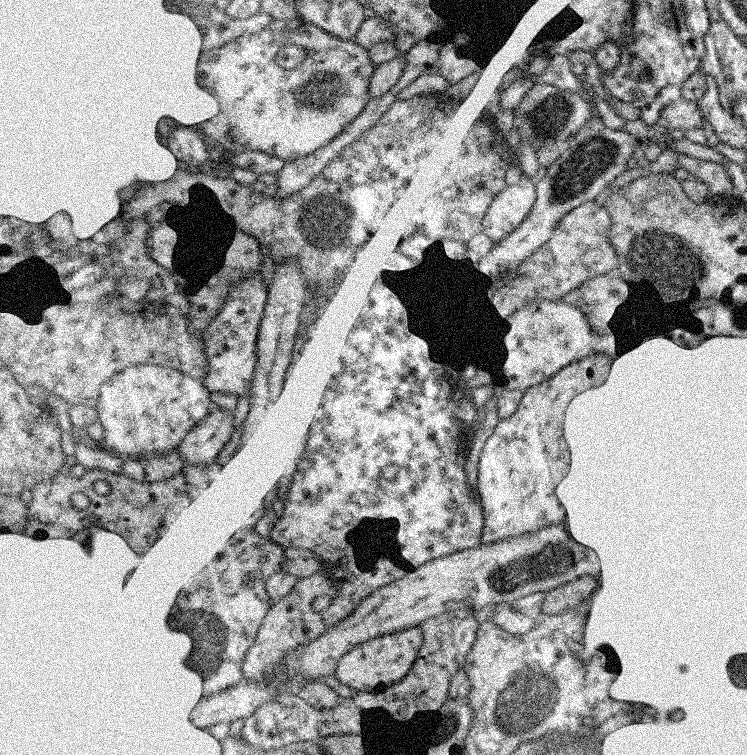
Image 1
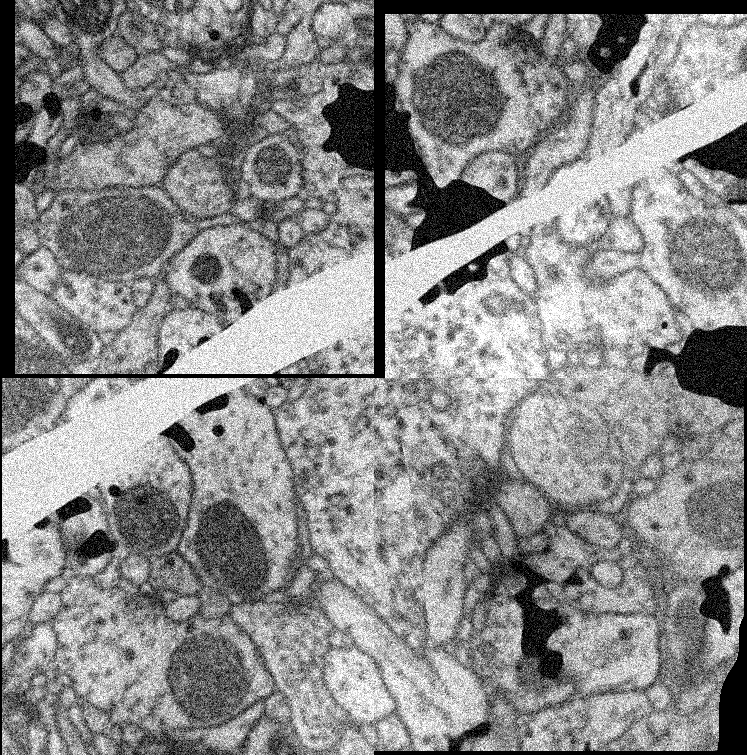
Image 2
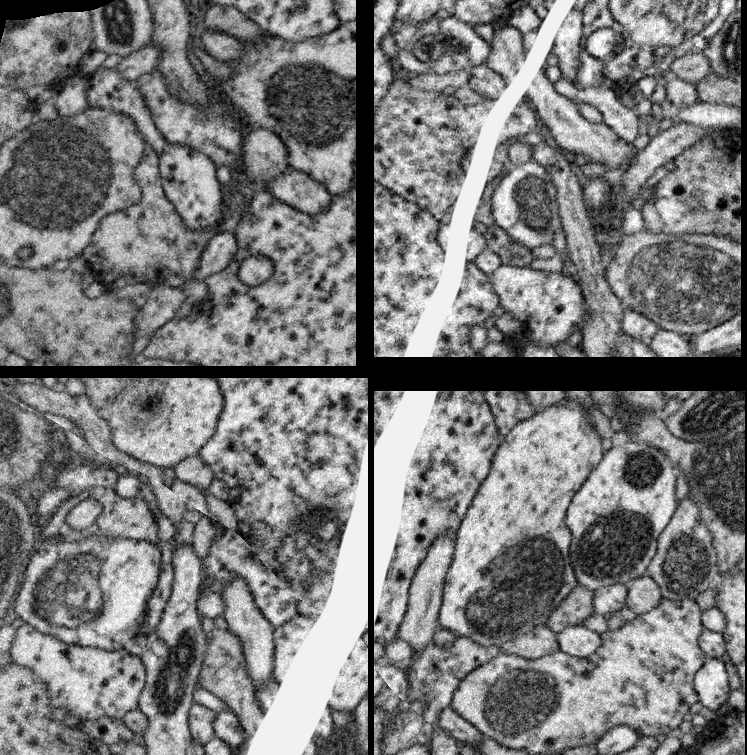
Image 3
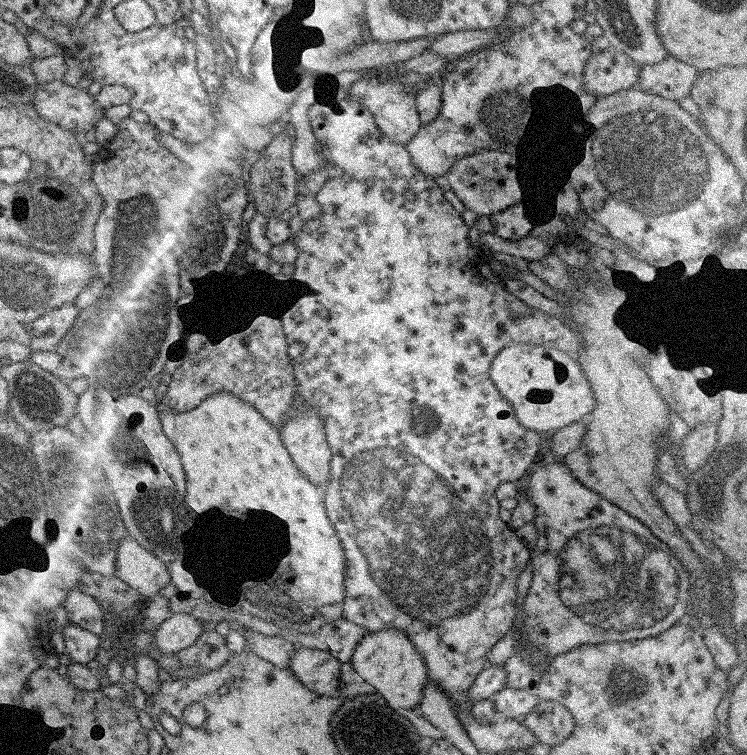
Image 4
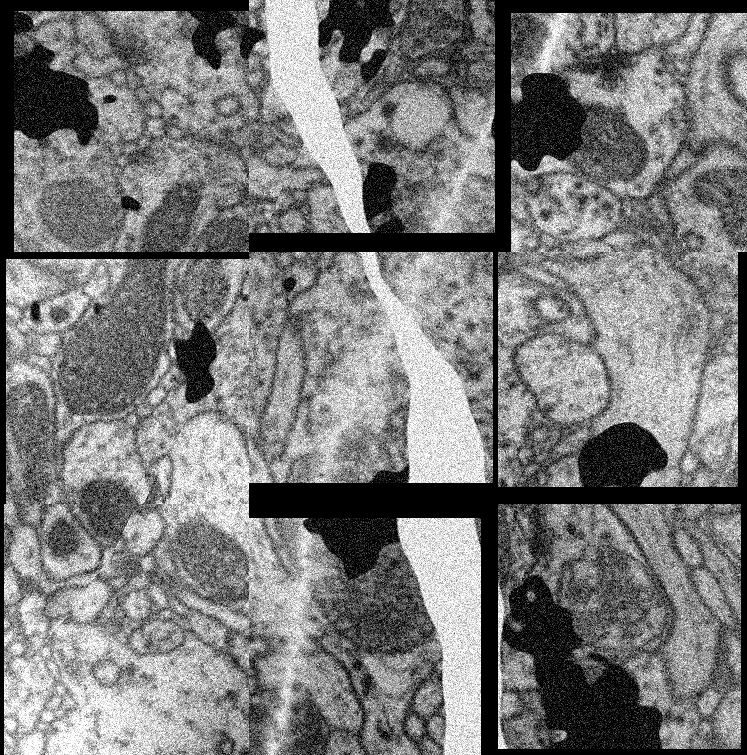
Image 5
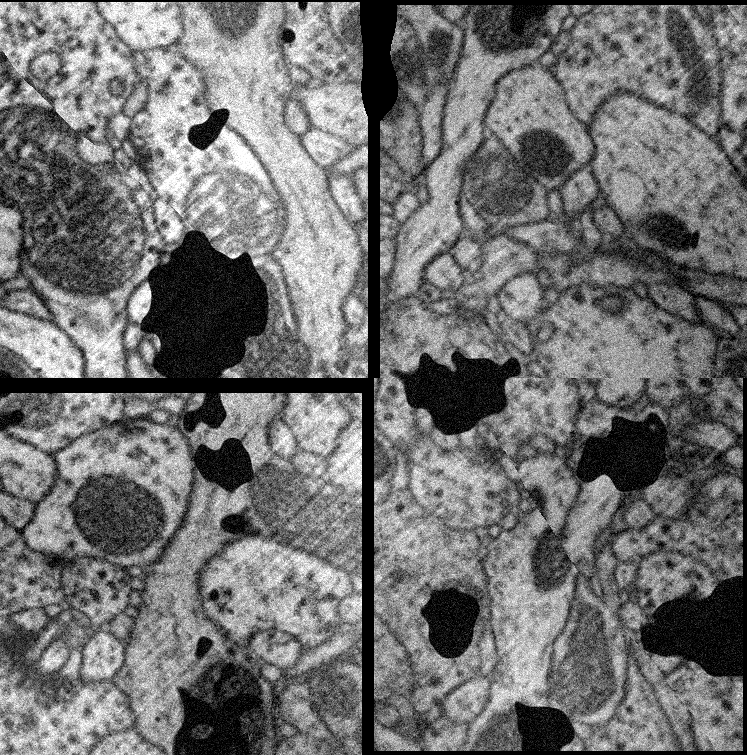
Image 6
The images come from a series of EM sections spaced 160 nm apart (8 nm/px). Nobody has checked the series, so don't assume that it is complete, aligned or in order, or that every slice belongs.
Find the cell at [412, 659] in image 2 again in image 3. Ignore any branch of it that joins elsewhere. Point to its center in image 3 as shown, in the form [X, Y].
[224, 672]

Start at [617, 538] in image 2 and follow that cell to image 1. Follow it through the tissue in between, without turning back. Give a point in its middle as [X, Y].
[160, 469]

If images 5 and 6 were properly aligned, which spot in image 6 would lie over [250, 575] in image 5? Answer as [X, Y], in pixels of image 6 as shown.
[713, 213]

